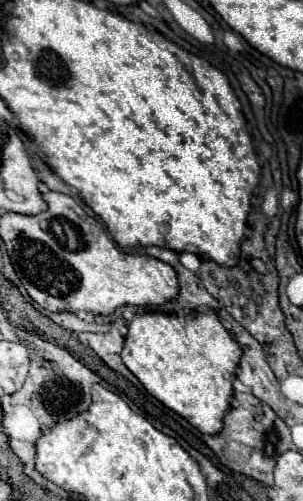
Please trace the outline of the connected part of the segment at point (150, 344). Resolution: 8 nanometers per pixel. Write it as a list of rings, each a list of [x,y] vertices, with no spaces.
[[[213,310],[197,312],[193,318],[181,318],[175,314],[137,314],[129,322],[129,334],[125,338],[125,348],[121,354],[125,366],[139,378],[139,382],[169,410],[181,414],[199,432],[215,436],[221,432],[225,412],[233,398],[233,378],[235,368],[241,360],[241,346],[231,338],[231,334],[217,320]]]

